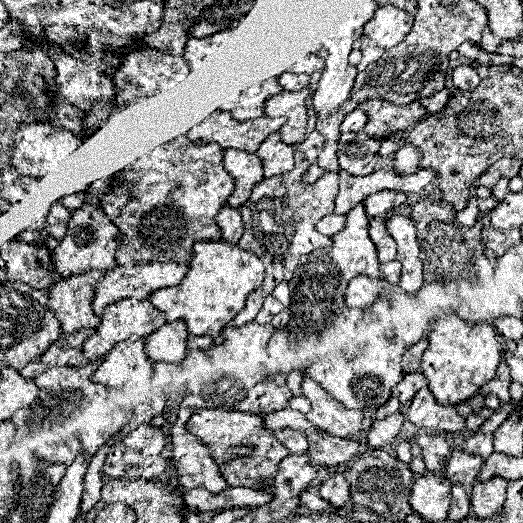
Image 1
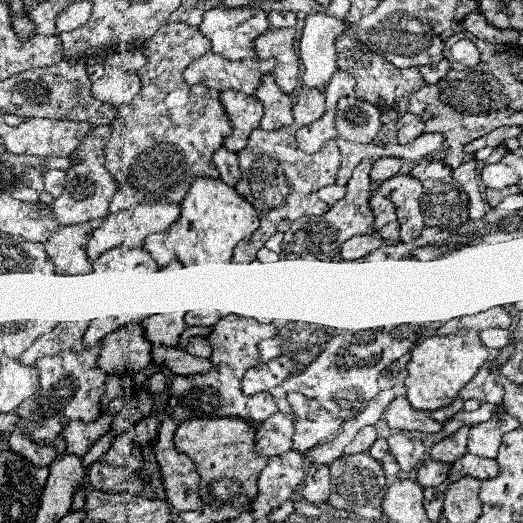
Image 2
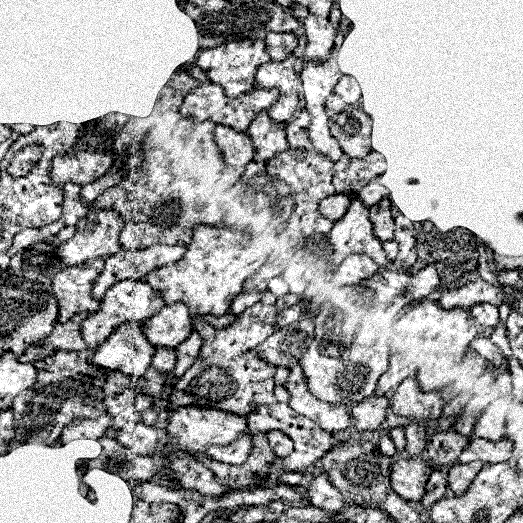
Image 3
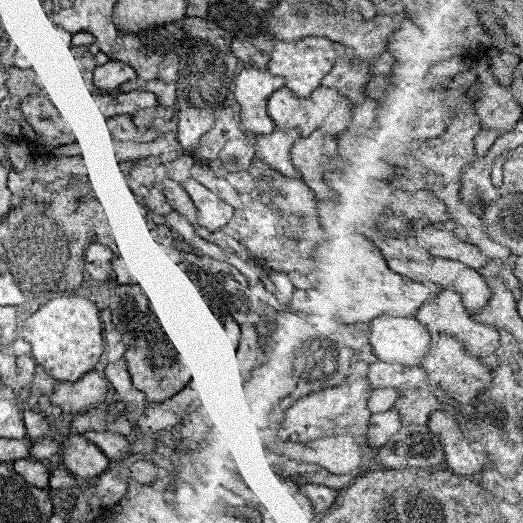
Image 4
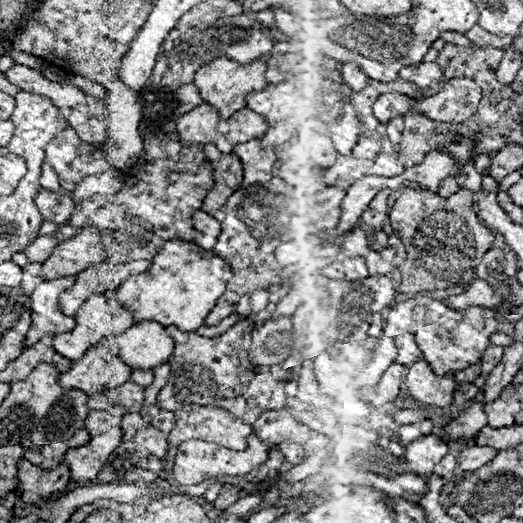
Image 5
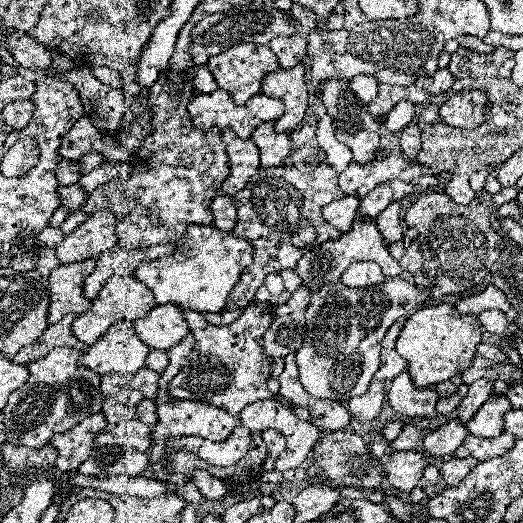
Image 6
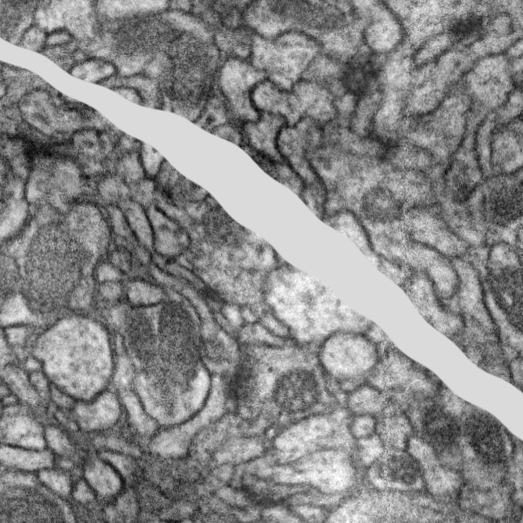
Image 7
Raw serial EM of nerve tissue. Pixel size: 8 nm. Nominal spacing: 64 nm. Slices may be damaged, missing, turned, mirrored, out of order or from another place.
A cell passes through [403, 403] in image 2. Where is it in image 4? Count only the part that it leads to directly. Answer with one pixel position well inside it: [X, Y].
[84, 392]

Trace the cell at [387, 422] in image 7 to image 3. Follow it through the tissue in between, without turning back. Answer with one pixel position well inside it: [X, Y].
[126, 408]

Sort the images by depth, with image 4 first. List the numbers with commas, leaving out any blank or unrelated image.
4, 7, 5, 6, 3, 1, 2

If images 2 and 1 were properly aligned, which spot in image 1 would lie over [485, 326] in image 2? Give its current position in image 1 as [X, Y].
[501, 310]

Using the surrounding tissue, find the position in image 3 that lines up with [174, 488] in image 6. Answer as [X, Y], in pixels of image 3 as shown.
[180, 493]

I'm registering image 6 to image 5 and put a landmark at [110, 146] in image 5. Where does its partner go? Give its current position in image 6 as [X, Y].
[126, 133]

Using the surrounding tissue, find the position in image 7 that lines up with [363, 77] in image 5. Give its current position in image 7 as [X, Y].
[151, 71]

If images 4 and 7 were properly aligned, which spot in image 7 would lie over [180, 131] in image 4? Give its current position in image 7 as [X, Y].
[143, 153]

